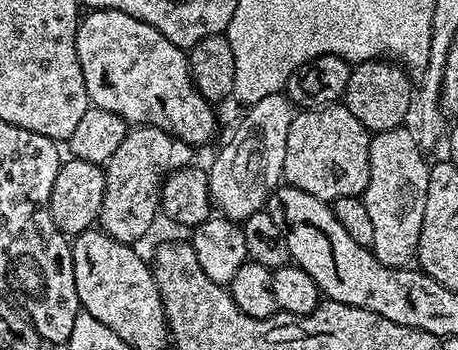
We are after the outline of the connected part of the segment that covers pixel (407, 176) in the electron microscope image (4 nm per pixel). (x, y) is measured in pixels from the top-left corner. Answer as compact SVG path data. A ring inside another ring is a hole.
M404 125L369 139L369 179L363 197L375 231L371 249L383 265L405 268L417 257L423 208L427 208L430 163L425 158L426 151L417 146Z

